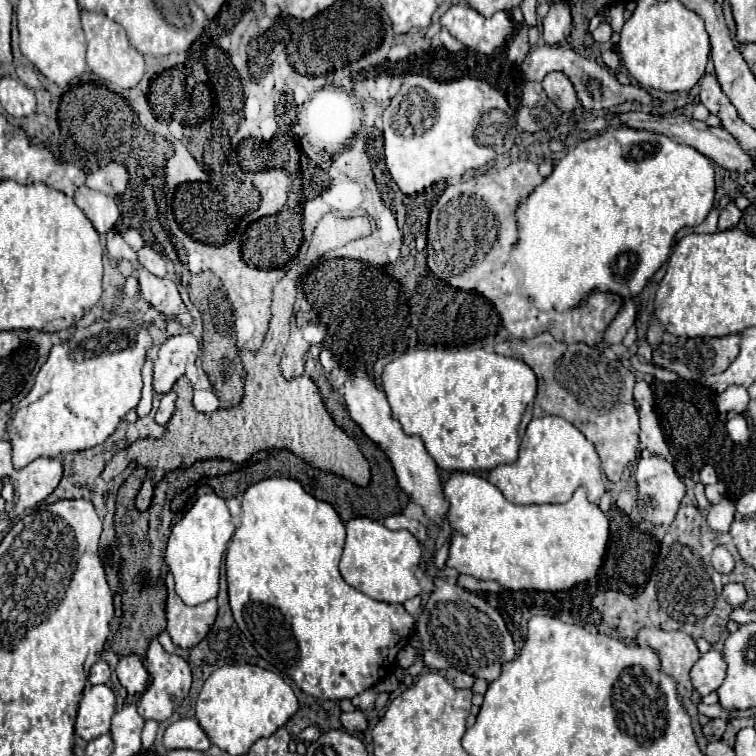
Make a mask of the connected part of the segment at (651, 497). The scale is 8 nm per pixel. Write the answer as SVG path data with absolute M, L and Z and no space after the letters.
M662 455L640 457L636 467L636 481L638 481L638 511L640 517L654 523L654 525L670 525L674 515L680 507L682 497L686 495L686 485L680 481L674 465Z

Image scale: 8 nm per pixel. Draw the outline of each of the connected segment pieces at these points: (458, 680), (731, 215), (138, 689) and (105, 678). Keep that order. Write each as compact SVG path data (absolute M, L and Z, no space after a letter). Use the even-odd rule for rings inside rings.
M448 669L446 679L448 679L454 687L458 687L458 689L464 689L464 687L472 687L472 685L474 685L474 677L468 675L468 673L464 673L464 671L458 671L458 669Z
M730 201L726 207L724 207L724 211L720 213L720 221L718 221L718 229L720 231L726 231L726 229L734 229L736 225L738 225L738 221L740 221L740 209L734 205L734 201Z
M136 655L120 657L120 661L116 665L116 675L118 675L118 681L122 683L122 687L130 695L142 693L148 685L148 671L144 669L142 661Z
M96 661L90 669L90 677L88 677L90 685L98 685L98 683L108 683L110 681L110 667L106 661Z

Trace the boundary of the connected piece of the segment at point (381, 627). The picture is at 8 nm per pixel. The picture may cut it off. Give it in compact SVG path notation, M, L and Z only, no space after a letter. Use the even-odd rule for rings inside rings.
M274 477L274 479L262 479L254 485L250 485L244 491L244 499L242 499L242 513L240 513L240 525L236 527L228 547L226 547L226 581L228 581L228 597L230 597L230 607L232 607L232 615L236 625L240 627L240 631L246 635L246 639L254 645L254 649L258 651L258 655L262 659L266 659L268 663L272 663L280 673L286 673L304 693L314 695L318 699L334 699L334 701L342 701L342 699L352 699L358 693L374 687L378 681L382 681L388 671L392 673L394 665L396 665L396 657L398 653L408 645L412 629L414 629L414 617L406 613L406 609L402 605L392 605L392 603L380 603L360 591L356 591L354 587L346 585L344 579L338 573L338 561L342 555L342 547L344 547L344 539L346 539L346 531L344 531L344 523L340 521L338 513L334 511L334 507L326 501L318 501L312 495L308 495L302 485L296 479L286 479L286 477Z

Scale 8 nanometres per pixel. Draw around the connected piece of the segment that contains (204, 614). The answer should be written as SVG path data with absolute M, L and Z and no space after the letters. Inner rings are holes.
M172 575L166 577L166 587L168 587L168 599L166 599L168 627L166 627L166 631L176 647L190 649L190 647L198 645L210 631L210 627L216 619L216 609L218 609L216 601L210 599L208 603L188 607L174 593Z

